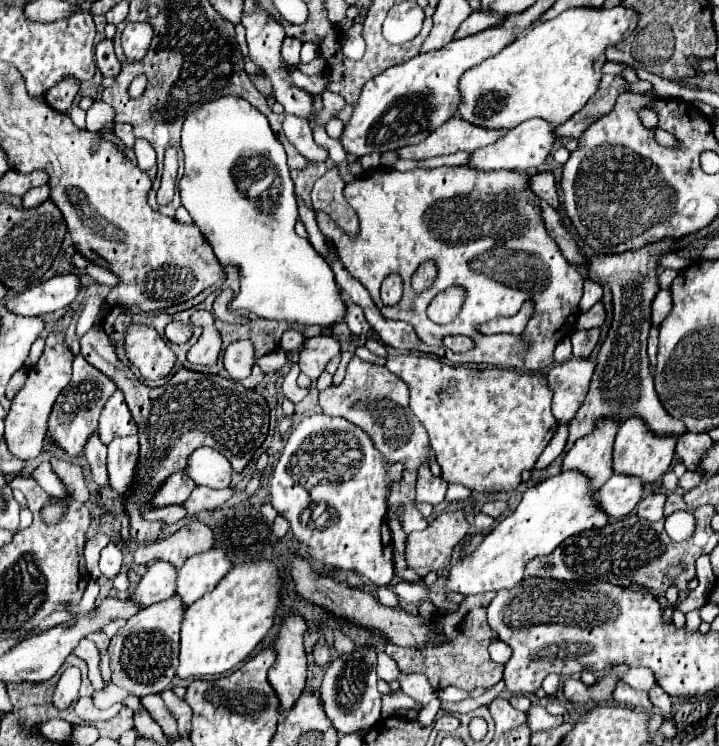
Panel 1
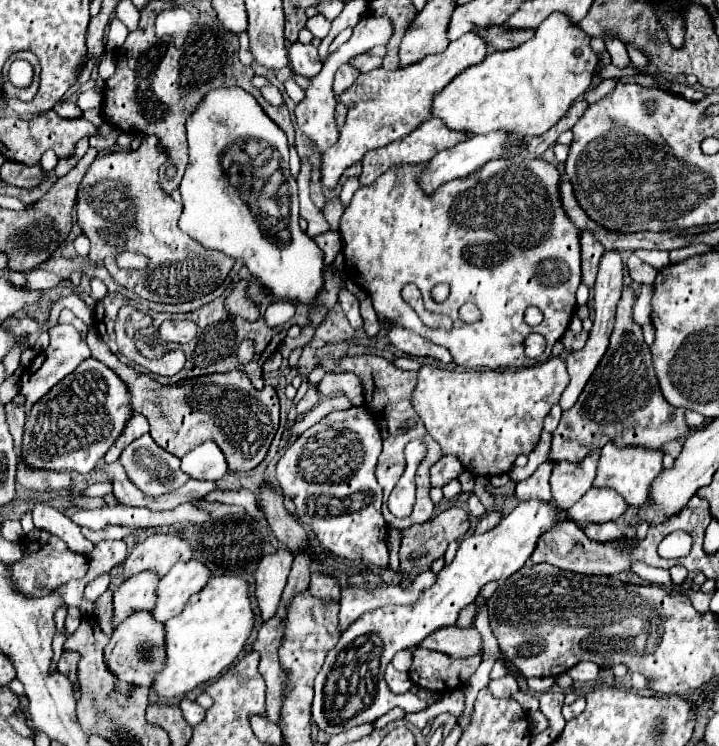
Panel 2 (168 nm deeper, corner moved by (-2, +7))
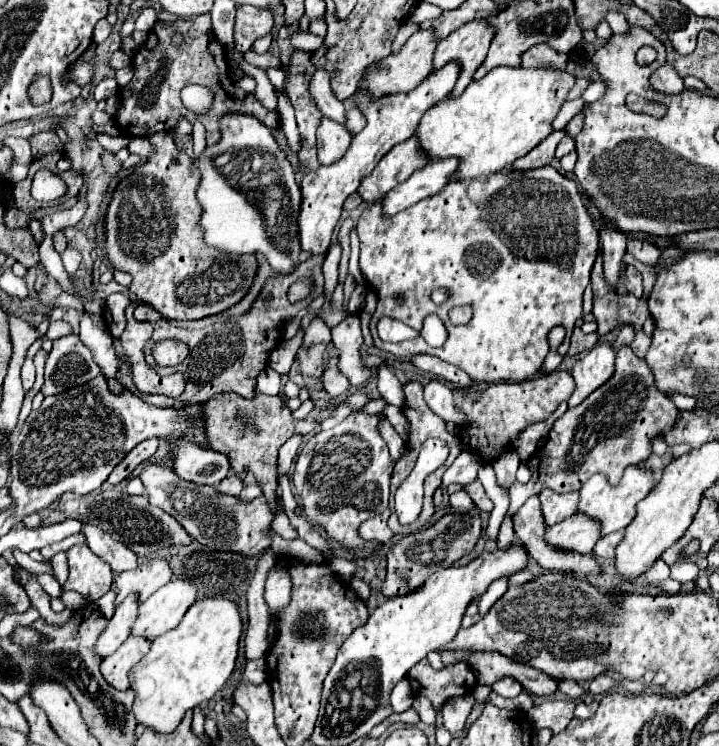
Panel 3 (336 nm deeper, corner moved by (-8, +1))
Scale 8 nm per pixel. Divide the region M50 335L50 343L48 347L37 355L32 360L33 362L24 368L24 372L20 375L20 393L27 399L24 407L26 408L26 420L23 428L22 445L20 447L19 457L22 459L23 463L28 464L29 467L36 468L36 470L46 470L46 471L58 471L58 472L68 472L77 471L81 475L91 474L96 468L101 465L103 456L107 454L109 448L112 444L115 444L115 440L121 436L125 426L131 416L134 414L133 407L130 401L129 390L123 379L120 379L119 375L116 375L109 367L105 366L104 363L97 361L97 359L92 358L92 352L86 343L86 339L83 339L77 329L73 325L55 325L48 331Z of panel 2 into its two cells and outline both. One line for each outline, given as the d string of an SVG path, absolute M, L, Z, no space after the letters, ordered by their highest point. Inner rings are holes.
M55 325L48 332L50 335L48 347L40 355L35 356L33 362L24 368L24 372L20 375L20 393L27 399L24 404L26 410L35 406L35 403L38 403L43 395L47 394L61 379L75 371L80 363L92 358L92 352L86 339L77 333L77 329L73 325Z
M89 358L26 410L19 457L36 470L91 474L101 465L103 456L121 436L133 414L123 379L104 363Z

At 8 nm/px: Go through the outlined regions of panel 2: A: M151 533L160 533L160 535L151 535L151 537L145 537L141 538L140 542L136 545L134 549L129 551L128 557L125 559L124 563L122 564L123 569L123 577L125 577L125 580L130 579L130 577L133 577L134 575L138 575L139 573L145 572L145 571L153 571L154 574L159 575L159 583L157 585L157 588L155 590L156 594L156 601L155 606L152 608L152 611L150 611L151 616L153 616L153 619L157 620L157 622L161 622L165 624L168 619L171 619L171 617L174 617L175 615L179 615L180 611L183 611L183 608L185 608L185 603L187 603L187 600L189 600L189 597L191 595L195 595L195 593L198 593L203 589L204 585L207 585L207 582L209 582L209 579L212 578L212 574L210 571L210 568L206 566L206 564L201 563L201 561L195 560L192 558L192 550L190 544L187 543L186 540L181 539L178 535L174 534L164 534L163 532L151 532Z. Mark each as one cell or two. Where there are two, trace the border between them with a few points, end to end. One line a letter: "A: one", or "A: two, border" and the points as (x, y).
A: two, border (191, 558), (177, 562), (160, 578)

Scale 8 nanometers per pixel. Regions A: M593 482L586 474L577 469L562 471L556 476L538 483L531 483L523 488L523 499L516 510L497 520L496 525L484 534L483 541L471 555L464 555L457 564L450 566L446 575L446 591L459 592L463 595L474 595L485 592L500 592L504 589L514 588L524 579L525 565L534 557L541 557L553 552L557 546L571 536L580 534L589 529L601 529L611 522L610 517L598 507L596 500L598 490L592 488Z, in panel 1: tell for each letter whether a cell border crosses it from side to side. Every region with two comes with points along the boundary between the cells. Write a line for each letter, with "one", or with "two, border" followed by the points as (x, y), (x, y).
A: one

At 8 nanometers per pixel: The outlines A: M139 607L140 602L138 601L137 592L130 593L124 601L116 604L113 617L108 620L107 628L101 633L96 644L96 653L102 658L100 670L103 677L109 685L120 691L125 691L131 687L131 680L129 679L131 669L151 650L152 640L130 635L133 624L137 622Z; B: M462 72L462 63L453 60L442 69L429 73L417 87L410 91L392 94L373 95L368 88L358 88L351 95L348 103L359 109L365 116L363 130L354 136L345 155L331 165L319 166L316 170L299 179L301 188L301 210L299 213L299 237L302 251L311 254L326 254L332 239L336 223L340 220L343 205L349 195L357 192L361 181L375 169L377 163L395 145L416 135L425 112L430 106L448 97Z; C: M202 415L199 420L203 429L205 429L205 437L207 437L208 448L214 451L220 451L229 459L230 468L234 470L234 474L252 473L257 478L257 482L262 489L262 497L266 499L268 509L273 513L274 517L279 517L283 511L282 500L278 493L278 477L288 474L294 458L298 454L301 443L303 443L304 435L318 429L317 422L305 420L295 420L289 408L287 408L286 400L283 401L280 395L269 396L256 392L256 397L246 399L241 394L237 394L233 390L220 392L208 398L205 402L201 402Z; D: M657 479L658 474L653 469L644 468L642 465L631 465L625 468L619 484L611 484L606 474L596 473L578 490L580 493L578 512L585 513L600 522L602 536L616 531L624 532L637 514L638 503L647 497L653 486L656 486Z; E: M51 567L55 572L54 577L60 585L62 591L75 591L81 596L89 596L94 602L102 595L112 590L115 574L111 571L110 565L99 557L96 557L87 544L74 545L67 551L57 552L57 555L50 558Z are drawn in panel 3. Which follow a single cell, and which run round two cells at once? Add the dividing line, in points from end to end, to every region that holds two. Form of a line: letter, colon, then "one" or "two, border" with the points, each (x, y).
A: two, border (130, 636), (113, 652), (102, 658)
B: one
C: two, border (303, 435), (301, 433), (294, 433), (280, 447), (277, 453), (278, 476)
D: one
E: two, border (64, 552), (67, 575), (63, 585)

